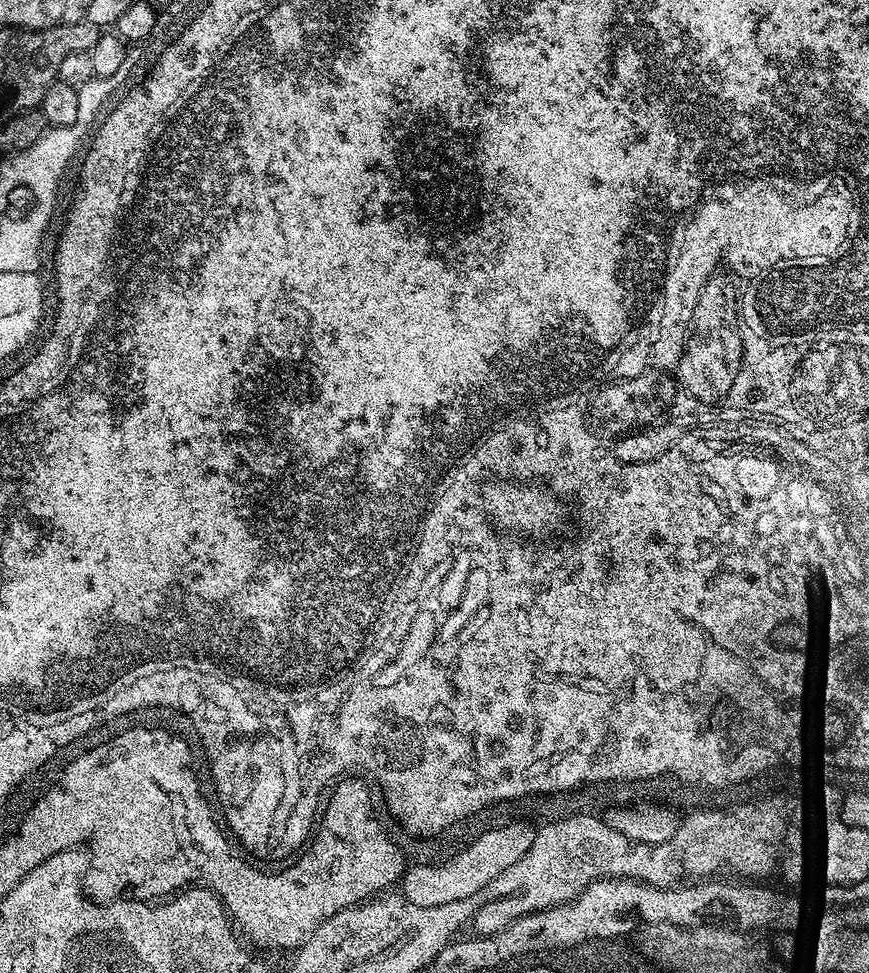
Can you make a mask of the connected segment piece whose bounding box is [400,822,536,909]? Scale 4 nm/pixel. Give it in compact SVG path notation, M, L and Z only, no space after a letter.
M512 822L504 831L487 831L444 863L410 866L401 877L401 895L413 902L414 906L422 906L423 909L440 908L450 902L468 898L471 894L482 890L483 886L492 882L506 868L512 865L518 866L529 852L535 837L533 825L519 824L519 822Z

